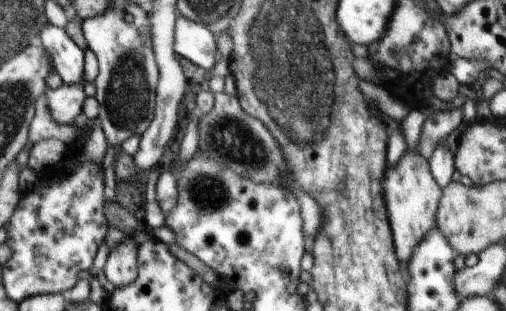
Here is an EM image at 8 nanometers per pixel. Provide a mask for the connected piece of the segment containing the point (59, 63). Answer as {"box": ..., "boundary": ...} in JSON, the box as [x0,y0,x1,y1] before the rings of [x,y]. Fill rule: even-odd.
{"box":[37,23,97,97],"boundary":[[[51,23],[41,27],[37,38],[54,62],[54,72],[57,72],[65,84],[81,85],[86,97],[95,97],[97,91],[95,83],[83,79],[85,75],[85,53],[75,43],[67,32]]]}

